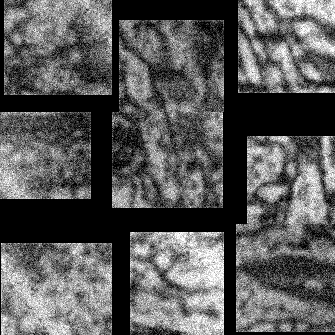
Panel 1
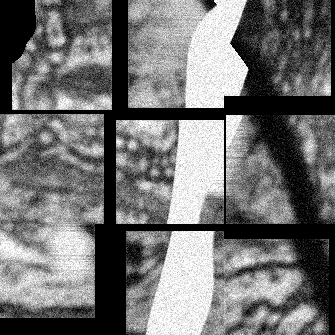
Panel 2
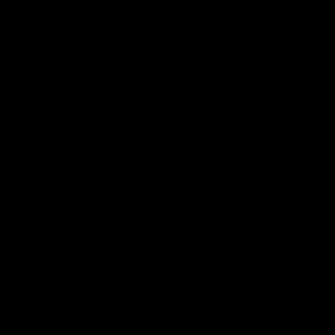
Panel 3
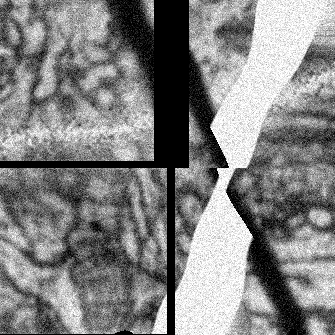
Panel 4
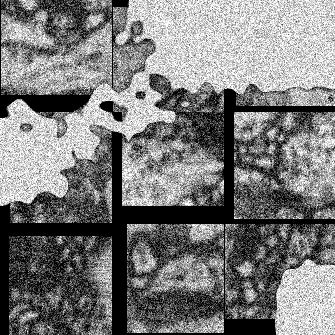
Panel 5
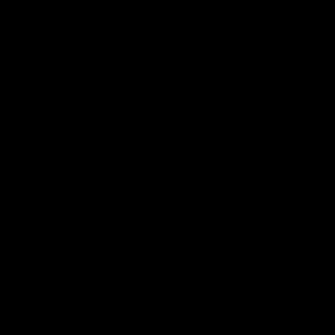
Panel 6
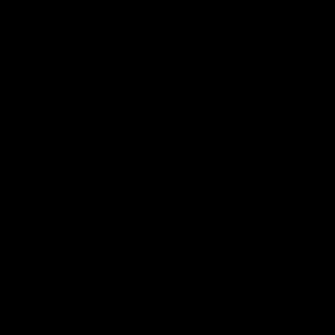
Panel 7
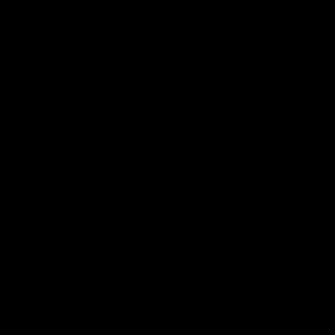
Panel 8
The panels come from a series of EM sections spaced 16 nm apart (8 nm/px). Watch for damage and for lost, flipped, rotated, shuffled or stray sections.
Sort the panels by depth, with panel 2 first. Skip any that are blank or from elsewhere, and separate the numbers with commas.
2, 5, 1, 4

